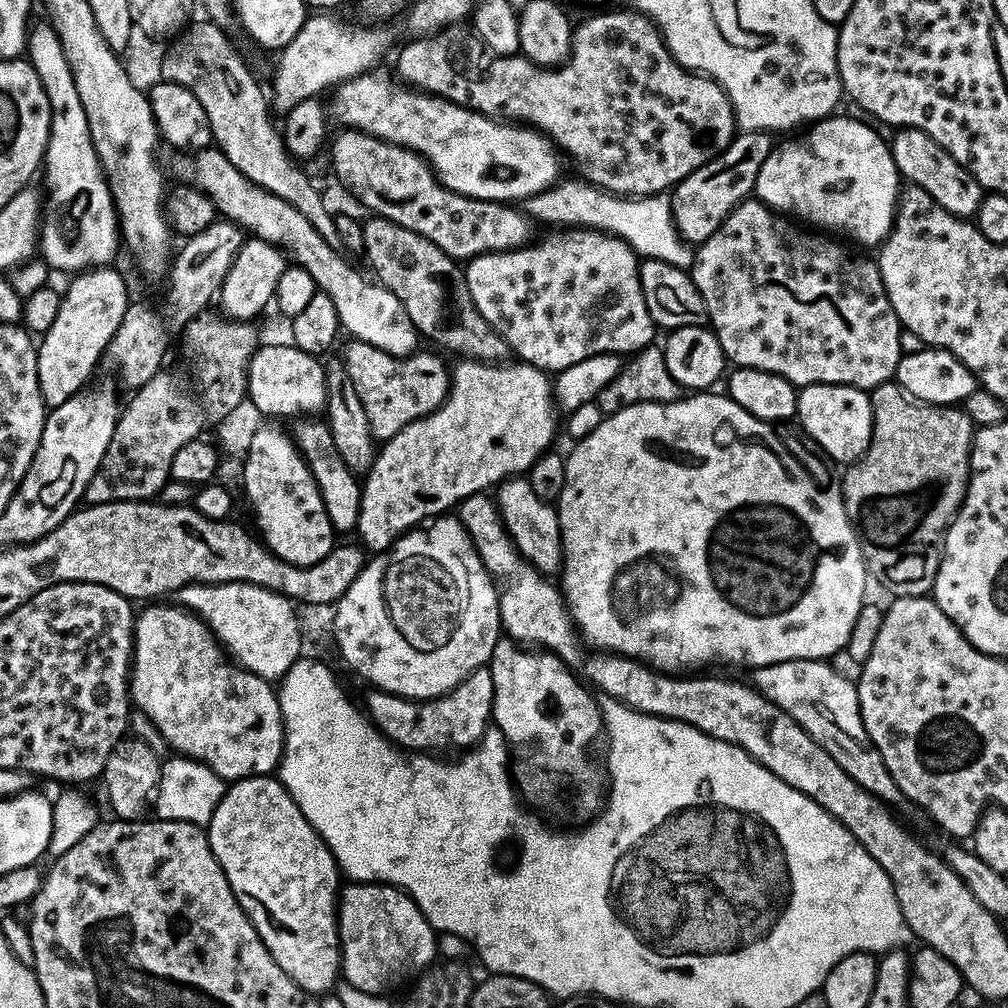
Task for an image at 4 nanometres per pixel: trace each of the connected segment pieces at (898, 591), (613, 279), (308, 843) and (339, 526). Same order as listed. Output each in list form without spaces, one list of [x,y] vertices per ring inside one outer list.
[[[889,382],[880,384],[871,389],[872,398],[872,437],[868,448],[859,460],[847,465],[845,476],[842,476],[842,491],[844,493],[844,509],[848,512],[848,519],[852,521],[860,538],[860,549],[864,555],[864,563],[873,581],[877,580],[886,591],[892,592],[893,597],[916,596],[931,593],[932,584],[936,581],[940,564],[940,553],[944,551],[944,534],[948,531],[948,525],[956,517],[956,511],[964,502],[964,496],[968,492],[969,470],[968,463],[972,457],[972,437],[974,425],[965,414],[963,407],[945,406],[943,404],[922,404],[912,399],[899,384]]]
[[[566,228],[552,230],[549,236],[544,236],[540,241],[529,242],[523,248],[512,248],[509,252],[487,252],[481,256],[475,256],[467,261],[464,268],[464,281],[470,290],[470,298],[474,298],[474,306],[478,306],[478,314],[490,322],[490,326],[508,344],[513,353],[516,352],[521,361],[533,364],[535,368],[542,368],[549,374],[555,374],[566,370],[566,366],[574,366],[574,362],[582,362],[582,358],[590,358],[593,354],[635,354],[641,348],[647,348],[657,339],[658,329],[650,318],[650,310],[646,310],[646,298],[642,298],[642,286],[640,285],[640,260],[637,254],[625,240],[619,240],[609,232],[598,232],[594,228]]]
[[[271,775],[246,776],[243,780],[229,783],[206,831],[210,850],[222,866],[230,882],[230,890],[234,890],[234,898],[250,918],[254,930],[258,930],[258,938],[262,938],[266,950],[270,950],[274,962],[290,974],[292,981],[304,993],[327,993],[341,975],[336,905],[342,887],[342,873],[332,851],[310,826],[302,810],[298,810],[292,795],[279,779]]]
[[[300,418],[290,428],[292,443],[296,445],[312,472],[314,482],[322,494],[322,506],[326,506],[326,518],[330,518],[333,533],[351,533],[358,522],[360,513],[360,489],[357,477],[351,472],[338,454],[338,446],[334,446],[334,438],[330,438],[327,423],[315,424],[315,419]]]

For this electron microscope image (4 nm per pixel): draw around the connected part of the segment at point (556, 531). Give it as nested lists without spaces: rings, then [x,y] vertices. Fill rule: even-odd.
[[[527,478],[505,480],[495,489],[494,499],[500,517],[521,556],[532,567],[552,578],[561,571],[564,563],[564,544],[560,540],[560,518],[557,509],[549,501],[538,498]]]

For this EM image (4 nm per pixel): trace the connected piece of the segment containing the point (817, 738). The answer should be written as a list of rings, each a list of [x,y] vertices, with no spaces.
[[[787,660],[777,664],[767,664],[751,673],[750,683],[767,700],[774,702],[774,706],[786,710],[786,714],[790,714],[790,718],[794,718],[794,722],[798,722],[802,730],[806,730],[806,734],[814,738],[814,742],[821,744],[832,755],[834,762],[838,762],[838,766],[842,766],[842,770],[846,770],[846,774],[850,774],[850,778],[858,782],[858,786],[862,786],[869,794],[883,800],[885,804],[896,806],[896,803],[901,803],[902,797],[890,770],[882,762],[882,754],[878,754],[870,734],[866,734],[866,726],[860,717],[856,685],[851,679],[848,681],[842,673],[835,672],[828,664],[831,663],[824,660]]]

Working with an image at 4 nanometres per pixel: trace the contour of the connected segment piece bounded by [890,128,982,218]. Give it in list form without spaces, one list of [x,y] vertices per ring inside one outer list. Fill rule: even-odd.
[[[901,128],[891,137],[890,147],[896,170],[908,184],[916,184],[922,190],[926,190],[926,194],[930,194],[930,198],[934,198],[934,202],[938,202],[938,206],[942,206],[942,210],[950,214],[965,218],[975,217],[982,199],[980,183],[961,164],[954,162],[954,158],[950,158],[950,154],[946,154],[946,150],[942,150],[942,146],[934,142],[934,138],[930,138],[930,134],[917,128]]]

